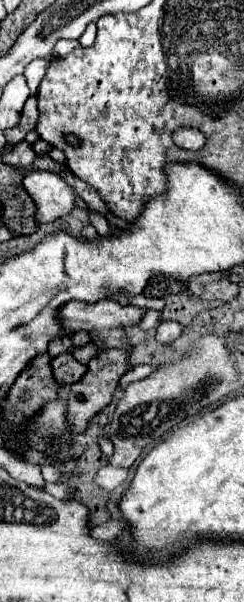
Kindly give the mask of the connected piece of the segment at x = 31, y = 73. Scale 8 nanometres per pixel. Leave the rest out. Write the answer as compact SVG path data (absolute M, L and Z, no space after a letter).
M37 58L37 60L33 60L33 62L25 68L25 72L23 72L23 76L27 78L27 86L29 86L29 90L31 90L33 96L37 94L37 88L39 88L39 84L41 84L43 76L45 76L45 70L47 70L47 66L49 66L49 60L51 60L51 58Z

